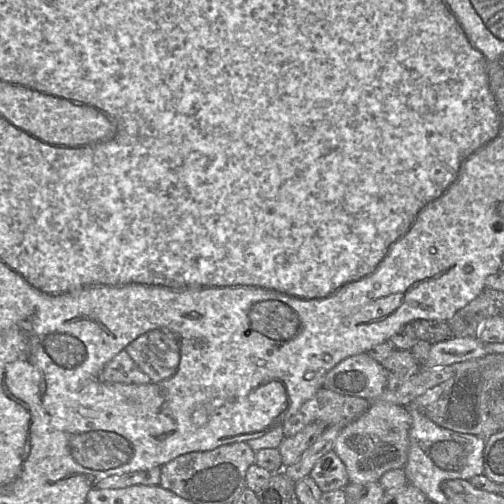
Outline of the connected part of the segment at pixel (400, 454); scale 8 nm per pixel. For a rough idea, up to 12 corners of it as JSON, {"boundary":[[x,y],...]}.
{"boundary":[[374,400],[333,451],[350,483],[404,469],[408,407]]}

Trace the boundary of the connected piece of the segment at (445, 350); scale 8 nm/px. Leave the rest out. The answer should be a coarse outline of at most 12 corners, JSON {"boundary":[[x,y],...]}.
{"boundary":[[477,337],[433,344],[422,367],[444,367],[486,354]]}

